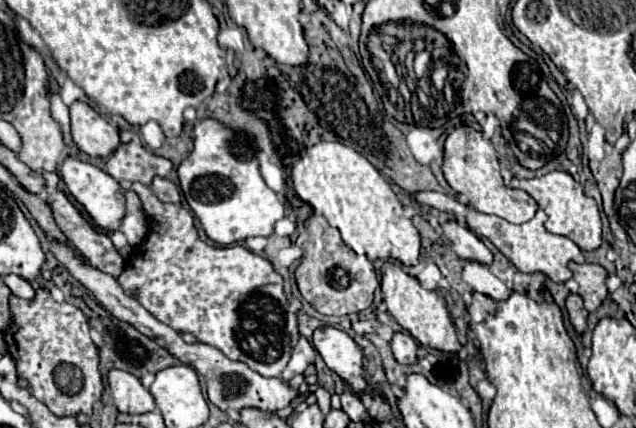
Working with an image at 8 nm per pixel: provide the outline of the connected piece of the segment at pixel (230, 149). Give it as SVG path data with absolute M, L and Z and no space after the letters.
M204 119L198 121L194 127L194 149L192 153L180 163L178 167L180 187L184 191L184 197L188 205L192 207L194 215L200 219L206 235L218 243L218 245L232 245L246 241L248 237L268 237L274 231L274 223L284 217L284 205L278 199L278 195L264 183L260 169L258 169L258 157L256 157L256 141L248 133L238 133L226 125L222 125L216 119Z

